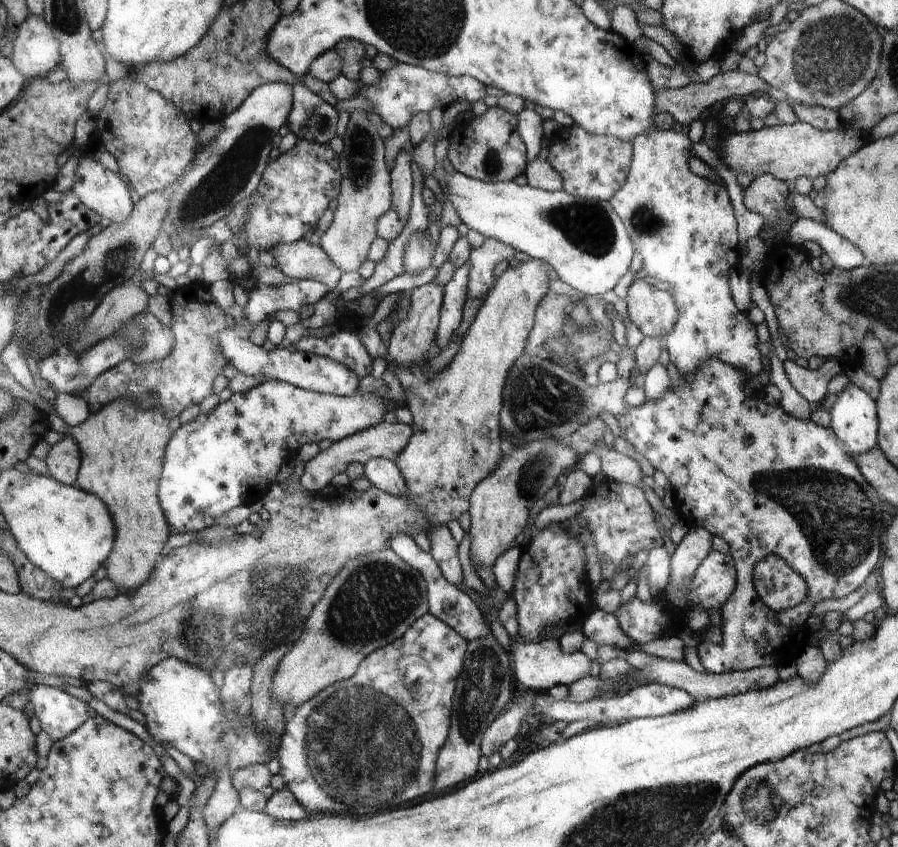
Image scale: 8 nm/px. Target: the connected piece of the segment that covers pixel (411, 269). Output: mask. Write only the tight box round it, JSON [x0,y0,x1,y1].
[402,228,436,274]

